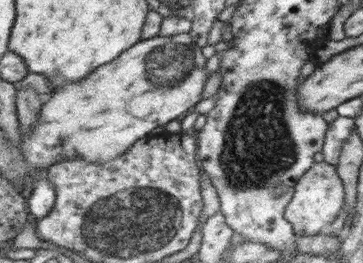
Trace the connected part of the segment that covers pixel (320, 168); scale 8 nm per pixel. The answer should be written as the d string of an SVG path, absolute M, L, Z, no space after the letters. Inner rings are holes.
M324 161L313 164L295 186L291 202L284 208L284 219L289 221L293 227L293 232L299 236L313 237L313 234L321 232L325 224L329 224L339 208L343 206L343 186L341 178L337 178L337 172L333 166L329 166Z

